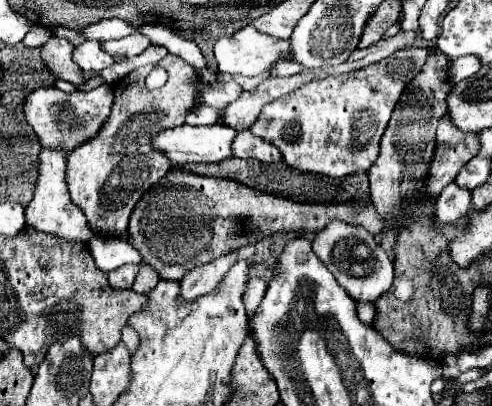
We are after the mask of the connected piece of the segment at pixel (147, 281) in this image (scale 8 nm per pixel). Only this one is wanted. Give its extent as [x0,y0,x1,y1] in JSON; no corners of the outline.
[134,263,160,293]

